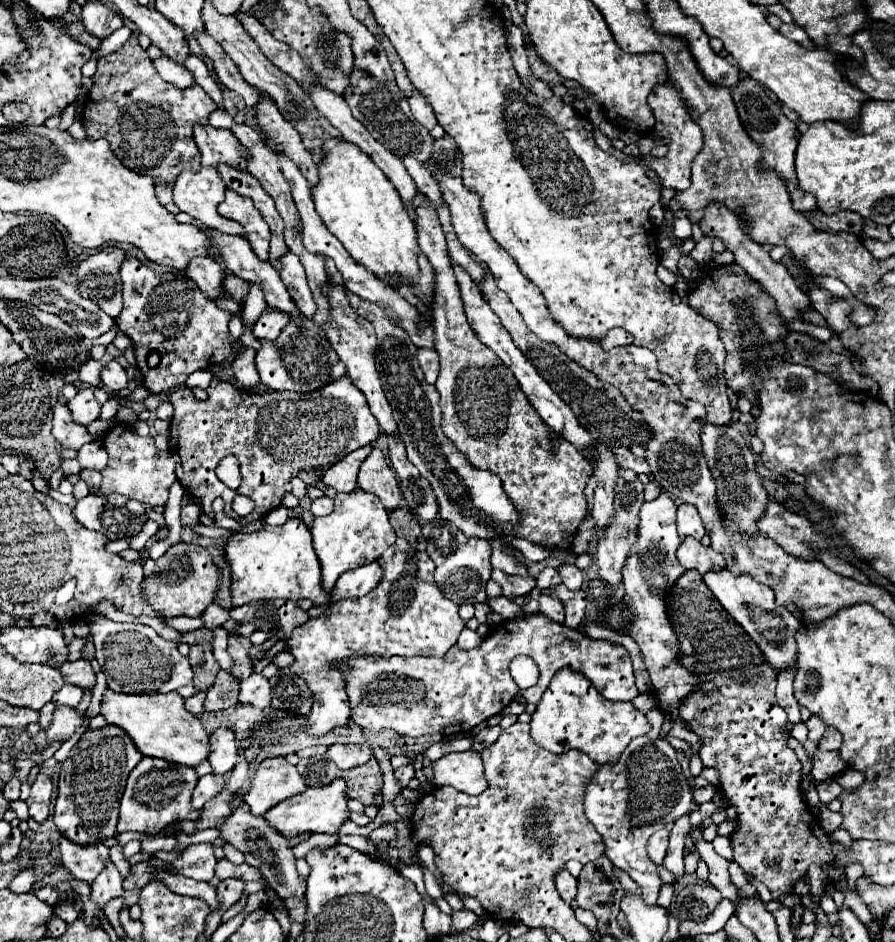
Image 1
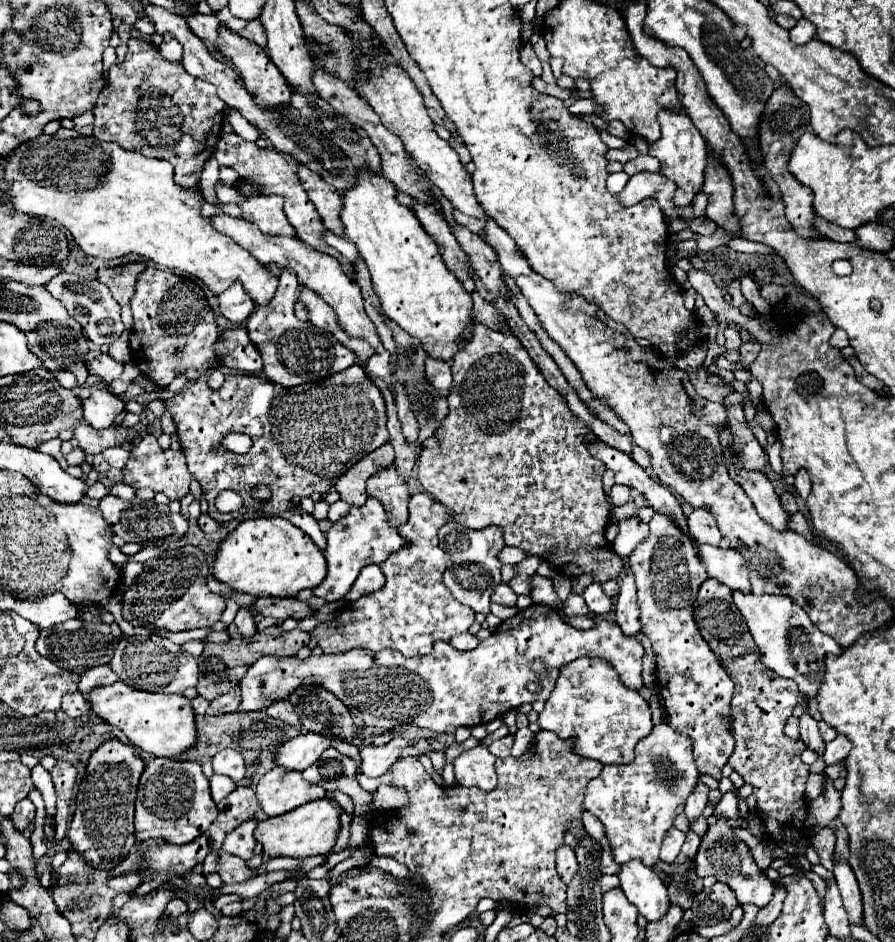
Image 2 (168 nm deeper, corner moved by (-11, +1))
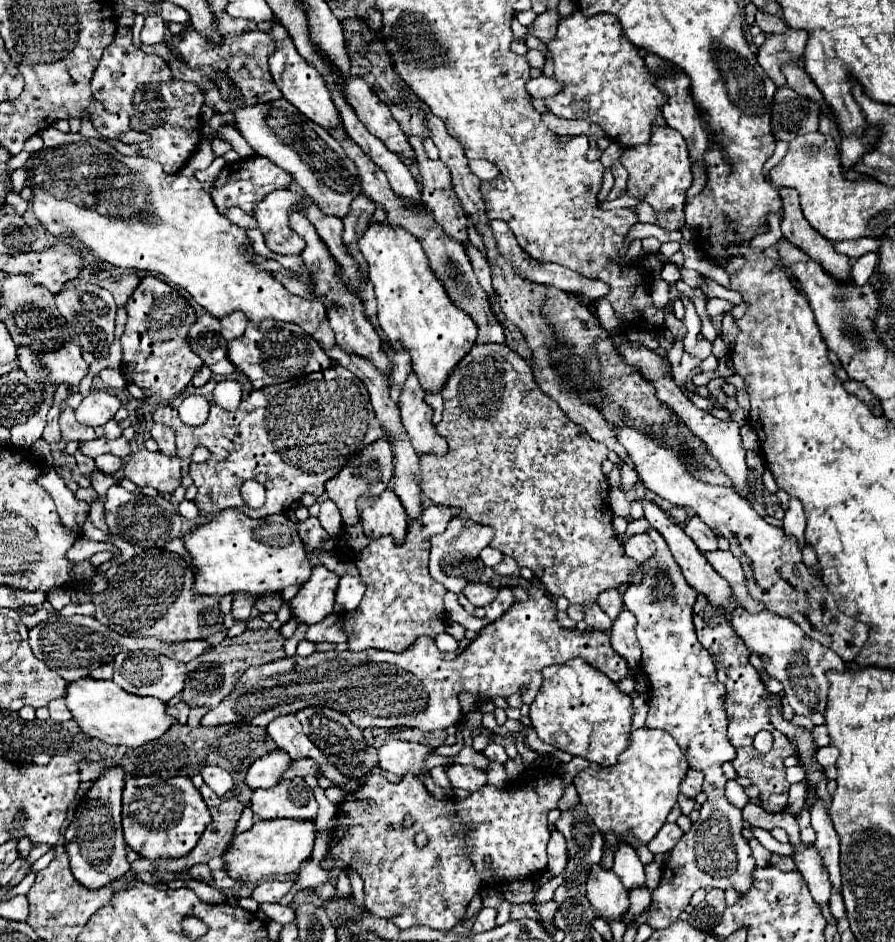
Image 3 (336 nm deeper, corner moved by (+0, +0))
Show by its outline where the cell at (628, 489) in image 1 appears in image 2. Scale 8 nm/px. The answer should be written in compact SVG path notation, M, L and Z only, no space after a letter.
M629 568L623 572L623 578L621 578L621 590L617 594L615 618L617 618L617 624L621 626L623 634L627 634L627 636L635 636L641 630L637 594L635 594L635 578Z

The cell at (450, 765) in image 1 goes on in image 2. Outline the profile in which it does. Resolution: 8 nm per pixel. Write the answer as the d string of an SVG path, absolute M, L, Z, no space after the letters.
M475 746L471 750L465 750L453 762L457 784L475 786L481 790L493 790L497 786L497 774L493 764L495 756L487 748Z

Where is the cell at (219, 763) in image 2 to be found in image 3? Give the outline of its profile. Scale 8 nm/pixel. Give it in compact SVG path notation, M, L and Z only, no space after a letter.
M212 765L212 767L202 767L202 777L204 783L218 795L224 797L232 789L232 777L228 771Z

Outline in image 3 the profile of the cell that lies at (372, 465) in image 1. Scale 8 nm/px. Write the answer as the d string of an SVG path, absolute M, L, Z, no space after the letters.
M386 489L378 499L366 495L360 497L358 511L364 533L370 539L392 535L396 543L404 543L404 535L408 533L408 515L394 491Z

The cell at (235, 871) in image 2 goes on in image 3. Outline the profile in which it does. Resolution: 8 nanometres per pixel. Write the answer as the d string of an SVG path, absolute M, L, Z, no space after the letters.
M204 863L194 865L194 867L188 871L188 875L190 875L192 879L196 879L196 881L202 881L202 883L210 883L210 881L212 881L212 873L210 873L208 865L204 865Z

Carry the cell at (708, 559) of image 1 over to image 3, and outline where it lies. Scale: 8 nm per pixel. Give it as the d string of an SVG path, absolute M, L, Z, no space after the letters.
M718 549L718 551L706 553L704 557L706 557L708 563L714 567L714 571L716 571L718 575L722 575L722 577L730 583L734 595L740 599L740 603L742 603L742 607L744 607L746 611L752 611L752 613L764 611L764 605L748 595L748 587L746 587L746 577L744 577L742 565L740 565L740 561L738 561L730 551L720 551L720 549Z

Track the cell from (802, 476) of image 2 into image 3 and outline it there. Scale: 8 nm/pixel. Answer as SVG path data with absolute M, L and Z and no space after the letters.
M790 499L790 507L786 511L784 517L784 529L796 539L796 543L800 543L800 547L804 549L806 541L804 541L804 529L806 529L806 519L804 519L804 511L800 507L798 499Z

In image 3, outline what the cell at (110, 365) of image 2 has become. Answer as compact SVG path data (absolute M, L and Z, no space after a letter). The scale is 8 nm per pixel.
M72 341L64 343L58 351L18 347L18 367L42 389L46 385L58 387L60 383L76 387L88 373L88 363L82 359L82 349Z

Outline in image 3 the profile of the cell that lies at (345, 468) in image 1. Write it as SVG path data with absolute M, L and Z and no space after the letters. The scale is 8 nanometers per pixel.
M380 437L378 441L370 443L360 451L360 463L348 463L342 467L338 475L326 481L326 495L340 507L342 511L342 523L344 525L354 525L358 523L358 509L356 509L356 499L360 495L370 495L370 497L380 497L392 483L392 449L388 439Z

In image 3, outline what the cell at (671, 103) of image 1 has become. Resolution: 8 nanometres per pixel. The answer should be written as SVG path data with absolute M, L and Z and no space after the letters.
M652 127L652 139L648 141L648 145L624 149L620 161L630 175L626 191L630 195L640 195L640 199L654 209L656 225L668 231L682 231L682 227L686 225L684 223L686 191L692 185L690 157L684 137L676 133L676 129L672 127Z

